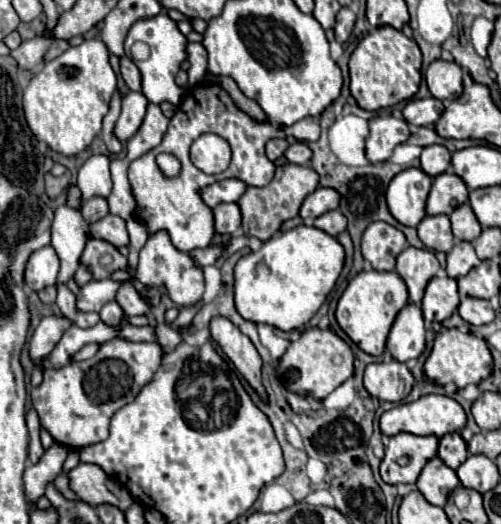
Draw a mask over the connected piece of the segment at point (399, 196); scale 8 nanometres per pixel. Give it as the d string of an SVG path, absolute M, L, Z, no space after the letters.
M406 168L396 174L386 190L390 214L404 226L416 226L426 216L424 206L430 184L430 176L420 168Z

